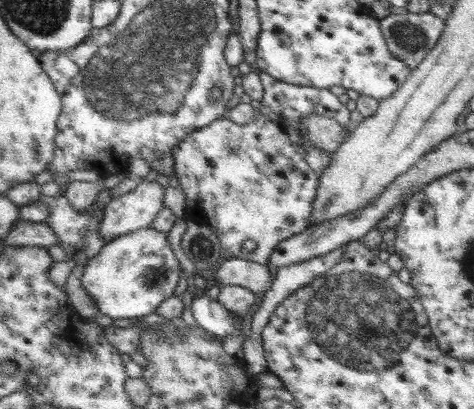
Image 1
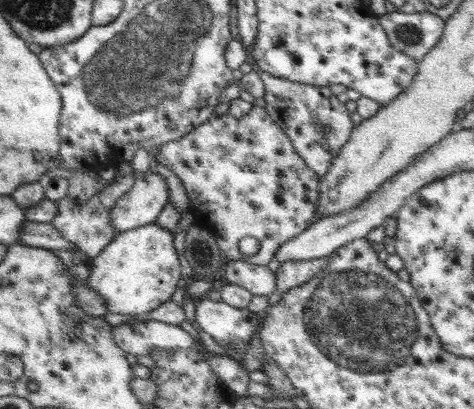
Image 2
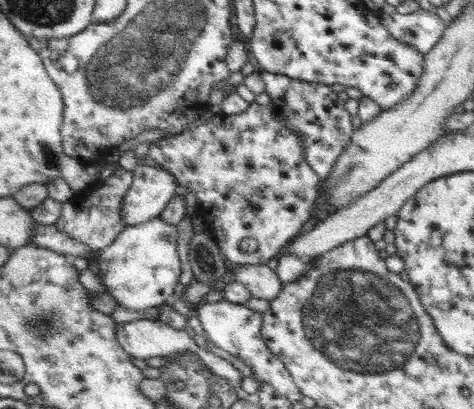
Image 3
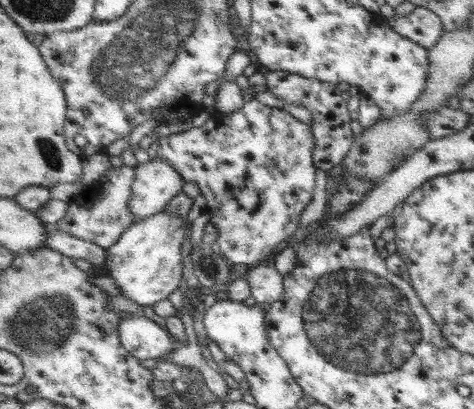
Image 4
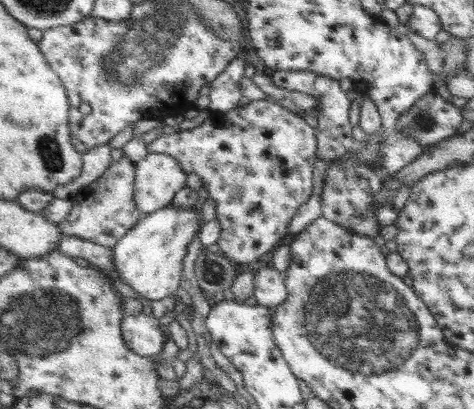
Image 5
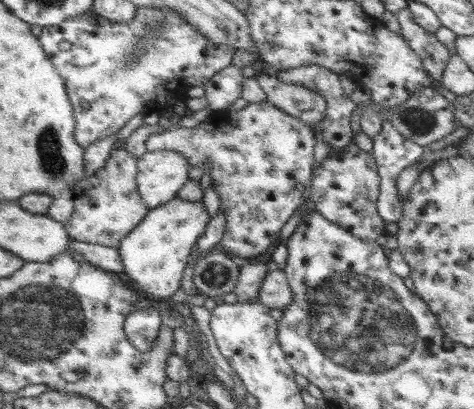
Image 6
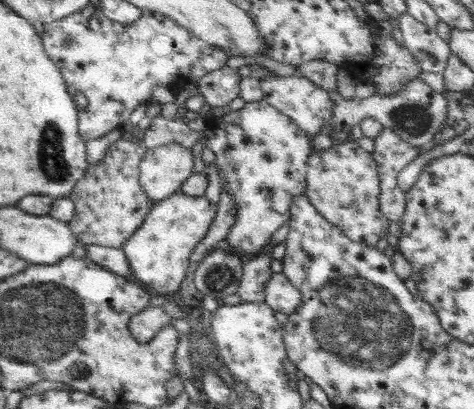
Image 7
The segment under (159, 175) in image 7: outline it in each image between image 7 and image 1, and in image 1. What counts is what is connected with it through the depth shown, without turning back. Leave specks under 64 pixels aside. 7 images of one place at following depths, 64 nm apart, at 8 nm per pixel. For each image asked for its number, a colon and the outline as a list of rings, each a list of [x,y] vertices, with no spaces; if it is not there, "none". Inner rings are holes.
1: [[[143,178],[137,190],[107,204],[107,218],[103,218],[101,232],[109,244],[117,238],[123,238],[125,234],[151,228],[155,224],[159,214],[165,210],[163,198],[167,186],[161,182],[161,178],[153,182],[145,182]]]
2: [[[151,170],[147,174],[135,172],[135,176],[133,190],[125,198],[119,198],[115,212],[111,214],[119,234],[155,224],[169,206],[169,186],[163,176],[153,174]]]
3: [[[139,164],[135,170],[135,186],[131,186],[127,206],[123,208],[127,226],[139,226],[161,218],[169,202],[177,198],[177,188],[181,188],[179,180],[165,168]]]
4: [[[151,158],[149,164],[139,164],[133,188],[135,194],[131,196],[135,220],[141,222],[167,212],[167,206],[181,194],[183,186],[183,176],[165,158]]]
5: [[[149,154],[137,164],[137,174],[135,200],[139,200],[139,210],[145,218],[169,208],[175,202],[175,196],[187,184],[183,164],[169,154]]]
6: [[[147,152],[139,160],[139,192],[147,208],[157,210],[175,200],[183,186],[187,186],[189,172],[191,160],[179,152]]]

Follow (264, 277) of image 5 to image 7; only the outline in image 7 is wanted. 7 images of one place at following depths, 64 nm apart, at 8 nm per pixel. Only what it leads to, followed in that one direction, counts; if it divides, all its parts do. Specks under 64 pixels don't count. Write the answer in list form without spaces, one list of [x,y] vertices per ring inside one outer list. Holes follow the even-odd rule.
[[[273,274],[273,278],[267,282],[267,298],[265,302],[275,308],[277,312],[283,312],[287,316],[293,316],[297,308],[303,304],[305,294],[291,284],[291,280],[285,274]]]

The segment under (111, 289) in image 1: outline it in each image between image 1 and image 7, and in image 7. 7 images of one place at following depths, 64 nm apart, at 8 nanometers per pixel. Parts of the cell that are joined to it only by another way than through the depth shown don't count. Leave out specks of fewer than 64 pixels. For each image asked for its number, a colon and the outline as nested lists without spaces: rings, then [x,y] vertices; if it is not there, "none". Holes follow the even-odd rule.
2: [[[161,224],[121,232],[99,258],[93,258],[89,288],[103,296],[111,314],[149,314],[161,304],[171,302],[181,280],[179,256],[173,244],[173,232]]]
3: [[[163,218],[139,226],[127,226],[127,230],[113,242],[113,246],[103,250],[97,260],[99,278],[103,286],[107,286],[107,294],[113,296],[123,308],[135,312],[169,304],[181,278],[177,236],[177,226]]]
4: [[[161,212],[153,218],[135,222],[119,242],[109,248],[109,258],[105,264],[105,274],[115,280],[123,296],[137,302],[141,308],[151,308],[153,304],[169,298],[183,280],[183,242],[187,238],[187,226],[183,216],[169,216]]]
5: [[[173,204],[165,210],[149,214],[113,248],[115,262],[119,266],[115,276],[147,300],[163,300],[167,296],[175,296],[175,290],[181,288],[183,280],[181,276],[187,244],[191,244],[191,240],[199,234],[199,228],[203,226],[201,220],[201,212],[195,212],[195,208],[175,208]]]
6: [[[175,198],[169,204],[151,210],[143,224],[139,224],[131,234],[127,234],[127,238],[119,246],[127,268],[123,278],[129,280],[137,290],[147,294],[149,298],[165,300],[173,296],[181,288],[191,248],[205,232],[209,220],[211,216],[205,210],[203,202],[187,202],[181,198]]]
7: [[[177,192],[175,196],[155,204],[155,210],[143,222],[143,228],[123,246],[127,258],[131,262],[131,270],[135,272],[135,282],[149,288],[157,296],[175,298],[181,282],[185,282],[191,254],[195,246],[205,238],[209,224],[215,220],[217,206],[213,206],[205,196],[185,196],[185,192]]]

